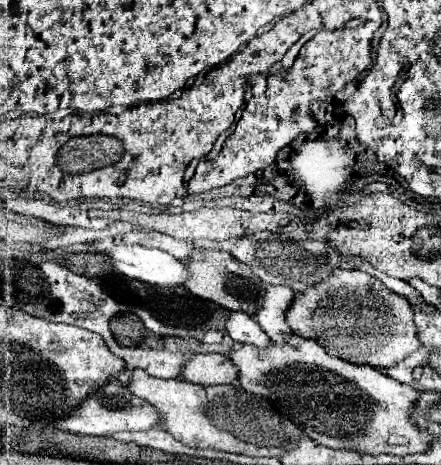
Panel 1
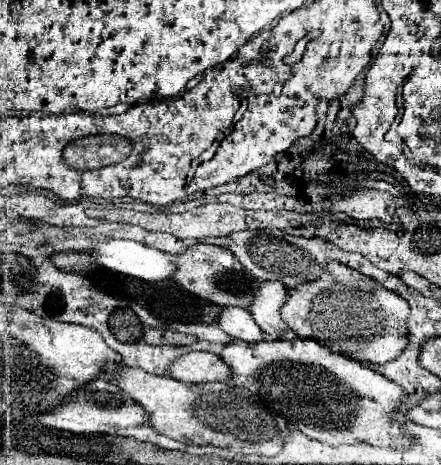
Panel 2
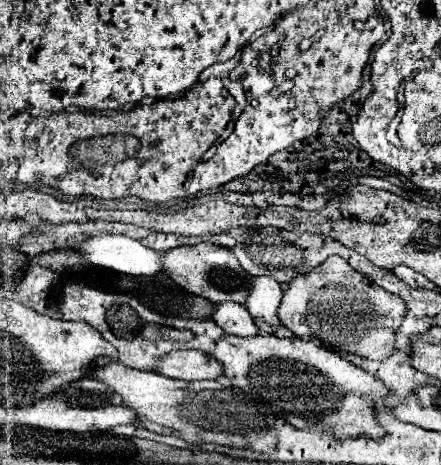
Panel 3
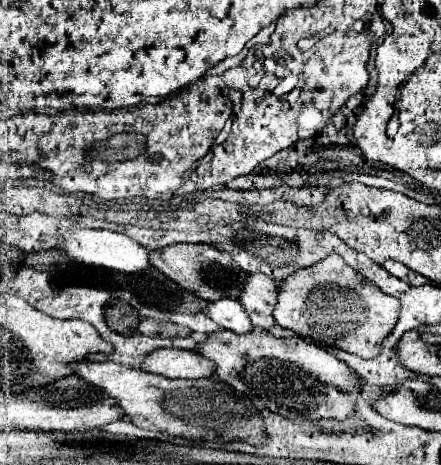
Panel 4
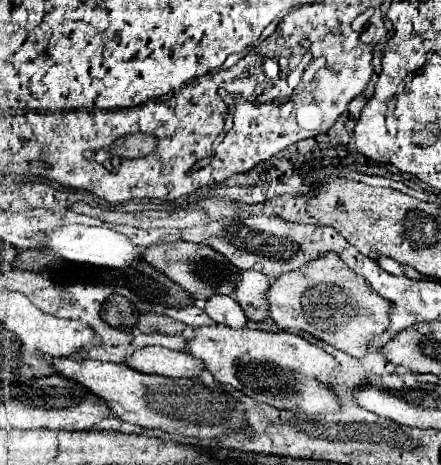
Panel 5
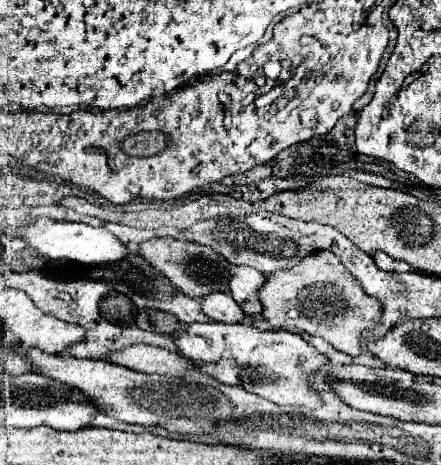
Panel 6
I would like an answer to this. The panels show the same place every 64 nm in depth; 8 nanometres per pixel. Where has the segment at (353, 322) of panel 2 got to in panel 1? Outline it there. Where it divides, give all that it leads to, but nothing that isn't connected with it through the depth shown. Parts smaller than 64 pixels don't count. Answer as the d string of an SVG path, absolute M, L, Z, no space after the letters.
M336 268L330 278L296 294L286 310L286 322L294 334L316 340L328 354L352 364L388 368L420 348L408 300L360 270Z

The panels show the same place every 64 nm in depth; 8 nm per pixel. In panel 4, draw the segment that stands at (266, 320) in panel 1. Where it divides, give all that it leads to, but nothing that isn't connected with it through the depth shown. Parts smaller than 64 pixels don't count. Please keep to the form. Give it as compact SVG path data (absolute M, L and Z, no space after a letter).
M248 274L244 282L244 292L240 294L240 304L248 312L254 326L268 330L274 326L274 304L276 304L276 282L266 274Z

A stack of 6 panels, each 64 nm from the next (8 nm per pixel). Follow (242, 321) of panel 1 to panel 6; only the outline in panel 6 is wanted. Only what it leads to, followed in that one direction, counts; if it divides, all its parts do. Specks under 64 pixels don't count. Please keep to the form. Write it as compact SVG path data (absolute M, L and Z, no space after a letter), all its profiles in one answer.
M212 292L212 294L204 296L202 312L206 312L206 316L210 320L228 322L228 324L242 322L242 318L244 318L244 312L240 310L240 306L232 300L230 294L224 294L224 292Z

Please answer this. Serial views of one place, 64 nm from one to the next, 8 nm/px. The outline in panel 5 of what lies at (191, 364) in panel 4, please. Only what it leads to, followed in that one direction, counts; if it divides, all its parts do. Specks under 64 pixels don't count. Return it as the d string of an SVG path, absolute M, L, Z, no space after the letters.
M144 346L138 348L136 354L124 360L130 368L146 374L162 374L170 378L194 378L200 370L204 370L204 362L186 352L168 350L162 346Z

